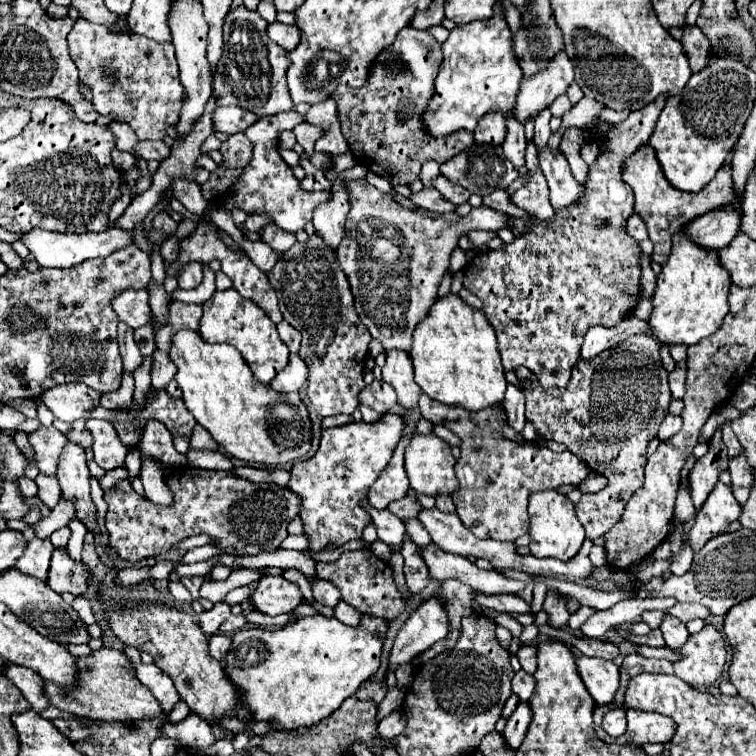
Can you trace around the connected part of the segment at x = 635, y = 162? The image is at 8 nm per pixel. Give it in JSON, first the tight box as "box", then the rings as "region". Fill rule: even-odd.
{"box":[621,145,739,265],"region":[[[641,145],[631,157],[625,159],[623,171],[621,171],[623,181],[633,189],[635,195],[635,213],[645,221],[647,231],[649,231],[649,239],[653,241],[653,255],[651,259],[657,261],[659,265],[663,265],[672,248],[671,235],[681,229],[685,223],[691,223],[695,217],[717,209],[725,203],[735,203],[735,199],[739,199],[733,191],[733,183],[731,183],[731,165],[723,165],[717,175],[711,179],[711,183],[699,191],[699,193],[685,193],[679,191],[675,187],[671,187],[667,183],[667,177],[663,175],[663,169],[659,167],[657,155],[651,151],[651,145]]]}

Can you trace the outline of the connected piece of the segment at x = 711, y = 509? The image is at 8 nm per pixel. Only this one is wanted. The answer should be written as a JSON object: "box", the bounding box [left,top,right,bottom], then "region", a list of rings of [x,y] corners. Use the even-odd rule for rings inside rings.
{"box":[689,481,741,553],"region":[[[719,481],[709,493],[701,511],[695,515],[695,525],[689,533],[689,545],[693,553],[699,553],[711,537],[717,537],[729,527],[729,523],[737,521],[739,513],[741,505],[733,497],[731,487]]]}

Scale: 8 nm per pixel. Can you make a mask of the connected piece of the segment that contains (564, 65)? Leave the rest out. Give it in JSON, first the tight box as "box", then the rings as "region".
{"box":[513,51,575,123],"region":[[[559,51],[559,55],[555,55],[555,59],[551,59],[551,63],[543,71],[539,71],[539,75],[533,75],[521,83],[513,115],[521,123],[525,123],[525,119],[537,115],[541,109],[549,107],[559,95],[563,95],[573,77],[575,71],[571,67],[571,59],[565,51]]]}

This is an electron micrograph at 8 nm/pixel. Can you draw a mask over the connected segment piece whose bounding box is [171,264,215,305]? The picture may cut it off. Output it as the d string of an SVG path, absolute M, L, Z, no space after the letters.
M208 264L203 266L203 273L205 273L205 277L203 277L203 283L201 283L199 287L189 289L189 291L177 289L177 291L171 295L171 299L185 301L185 303L197 303L197 305L205 303L205 301L215 293L215 273L209 269Z

